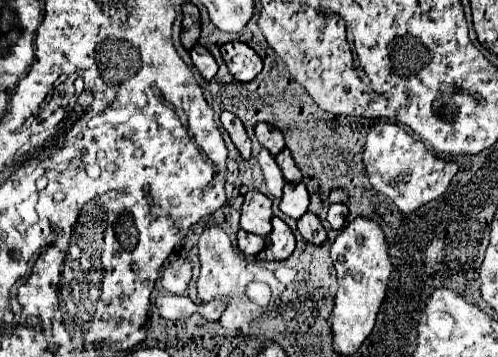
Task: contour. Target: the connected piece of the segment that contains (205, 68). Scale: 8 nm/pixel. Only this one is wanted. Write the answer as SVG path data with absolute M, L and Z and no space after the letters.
M195 45L189 53L191 53L191 59L193 59L193 65L199 69L203 79L211 81L213 75L217 73L217 63L215 63L213 55L203 45Z

